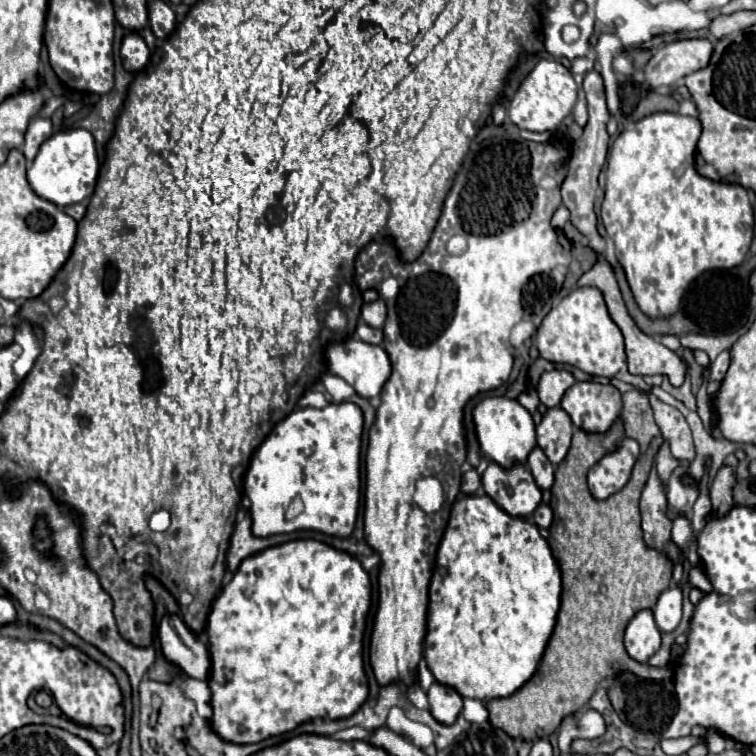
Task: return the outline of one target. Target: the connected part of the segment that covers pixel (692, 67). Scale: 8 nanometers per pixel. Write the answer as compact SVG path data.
M679 39L671 45L655 49L645 67L647 87L677 85L689 73L709 65L713 43L709 39Z

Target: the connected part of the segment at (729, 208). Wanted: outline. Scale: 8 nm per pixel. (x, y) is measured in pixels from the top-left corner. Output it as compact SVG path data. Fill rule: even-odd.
M657 111L637 121L635 127L621 131L613 141L607 159L607 185L601 219L607 235L615 243L615 255L625 269L633 297L649 317L673 315L681 305L685 289L697 275L711 269L737 267L745 259L753 239L753 209L747 189L735 183L707 179L695 169L695 147L699 135L701 123L697 117ZM679 167L685 167L685 171L675 175Z

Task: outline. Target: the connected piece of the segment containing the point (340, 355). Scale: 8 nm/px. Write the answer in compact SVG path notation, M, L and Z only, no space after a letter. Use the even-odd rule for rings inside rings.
M349 339L345 343L331 345L327 349L327 363L329 363L329 371L333 375L339 375L341 379L345 379L351 387L355 387L357 395L365 397L365 399L379 395L383 383L391 375L389 355L385 353L385 349L381 345L369 345L369 343L359 341L359 339Z

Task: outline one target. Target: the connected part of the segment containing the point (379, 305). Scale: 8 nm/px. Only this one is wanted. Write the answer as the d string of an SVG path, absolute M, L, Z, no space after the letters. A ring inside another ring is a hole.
M377 299L373 303L363 305L363 319L365 319L367 325L371 325L371 327L383 327L385 317L387 317L387 307L385 307L383 299Z

